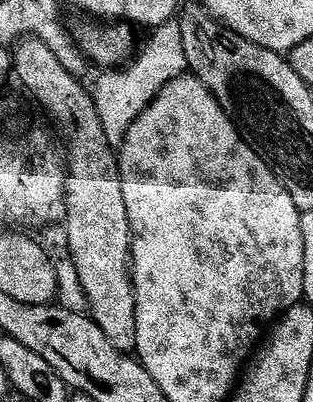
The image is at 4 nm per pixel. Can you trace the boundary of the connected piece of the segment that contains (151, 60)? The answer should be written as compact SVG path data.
M173 17L155 26L144 45L139 46L135 55L125 64L103 70L94 85L91 97L94 101L100 125L108 143L115 149L121 146L128 127L146 109L150 102L172 78L181 76L186 70L183 43L181 42L178 18Z

